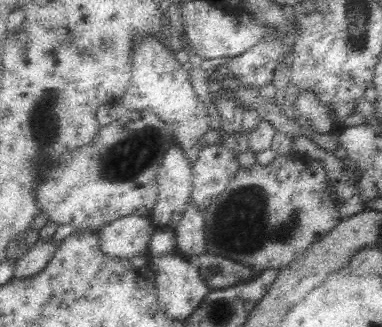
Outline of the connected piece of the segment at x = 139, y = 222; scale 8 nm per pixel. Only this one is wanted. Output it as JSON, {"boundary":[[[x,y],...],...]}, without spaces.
{"boundary":[[[147,214],[122,216],[99,229],[100,252],[112,258],[134,258],[147,253],[149,242],[159,226]]]}

